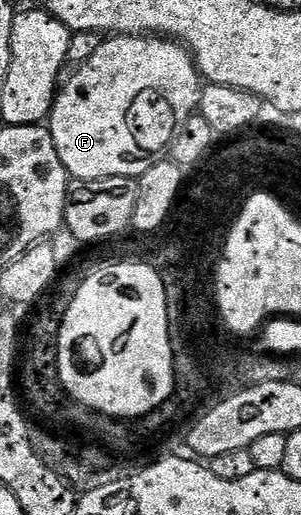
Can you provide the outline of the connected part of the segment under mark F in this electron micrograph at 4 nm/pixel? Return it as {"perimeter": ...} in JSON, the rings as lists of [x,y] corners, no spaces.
{"perimeter":[[[146,35],[104,38],[101,49],[97,49],[81,69],[77,69],[69,82],[58,88],[49,116],[49,130],[53,145],[57,145],[57,157],[61,157],[61,165],[65,165],[72,180],[101,177],[135,179],[164,158],[179,126],[196,114],[200,94],[199,68],[182,43],[167,37]]]}

